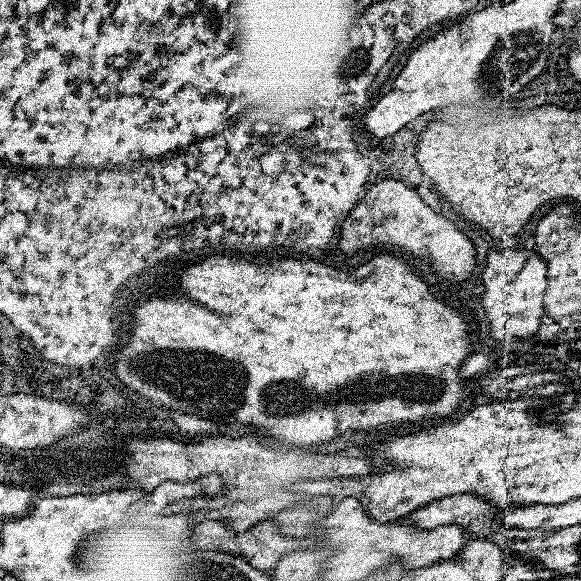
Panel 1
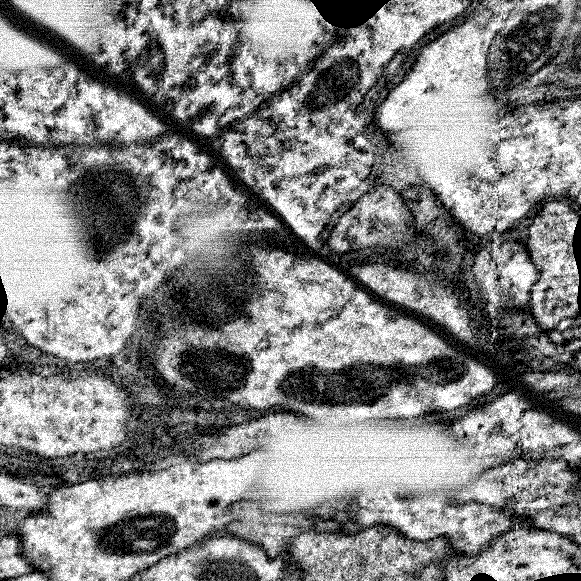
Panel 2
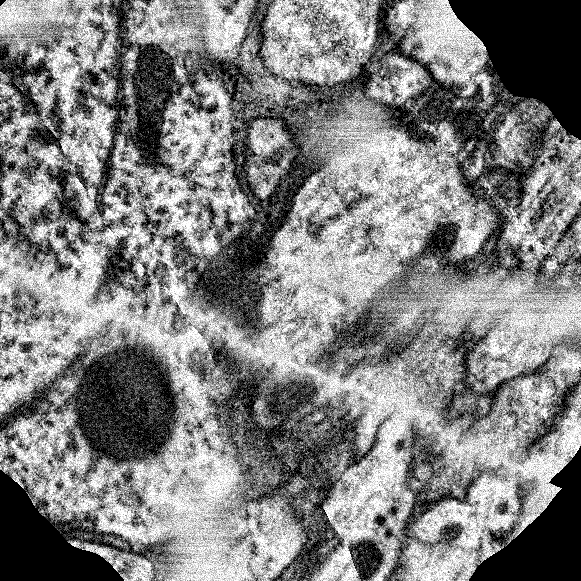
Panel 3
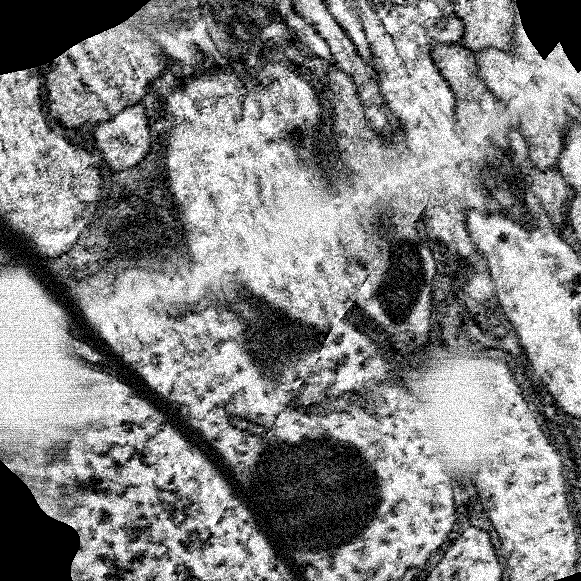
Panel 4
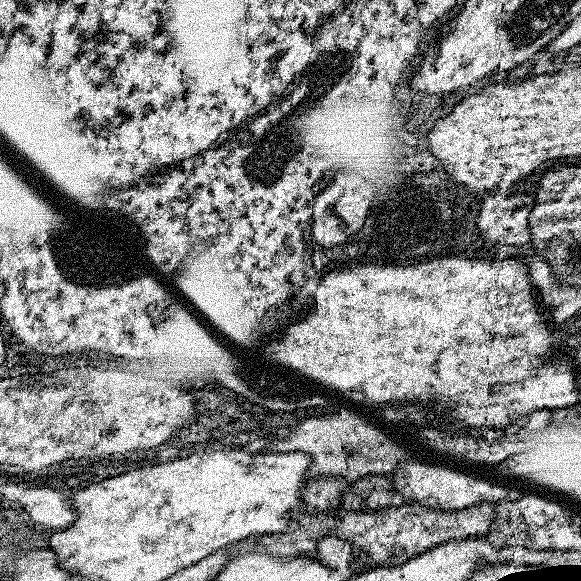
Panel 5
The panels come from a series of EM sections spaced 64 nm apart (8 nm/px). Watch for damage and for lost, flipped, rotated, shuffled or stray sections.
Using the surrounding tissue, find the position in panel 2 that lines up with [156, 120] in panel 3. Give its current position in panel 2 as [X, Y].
[304, 119]

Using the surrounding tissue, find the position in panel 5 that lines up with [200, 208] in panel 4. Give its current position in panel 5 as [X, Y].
[404, 282]

